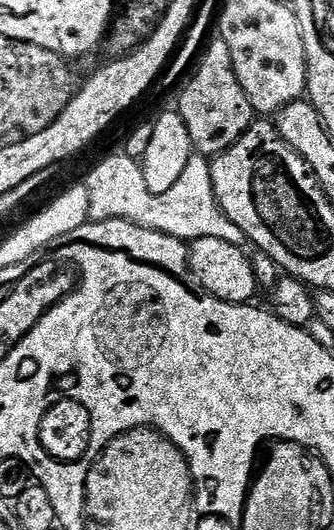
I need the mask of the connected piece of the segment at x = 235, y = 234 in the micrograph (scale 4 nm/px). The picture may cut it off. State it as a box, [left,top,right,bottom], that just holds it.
[85,152,248,247]

